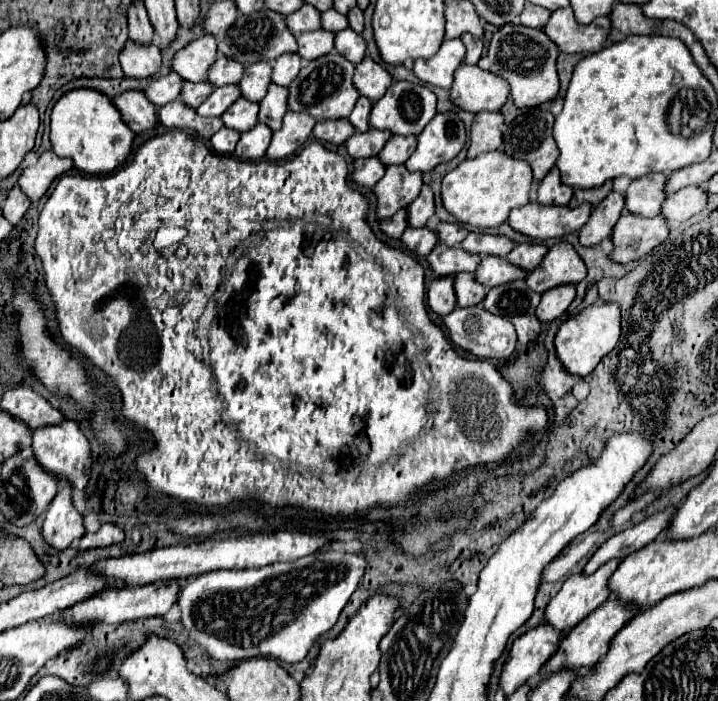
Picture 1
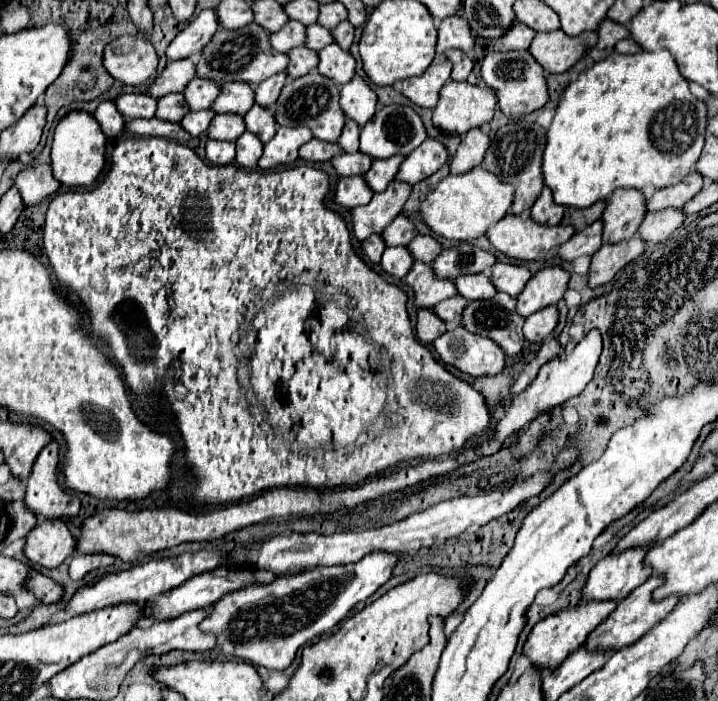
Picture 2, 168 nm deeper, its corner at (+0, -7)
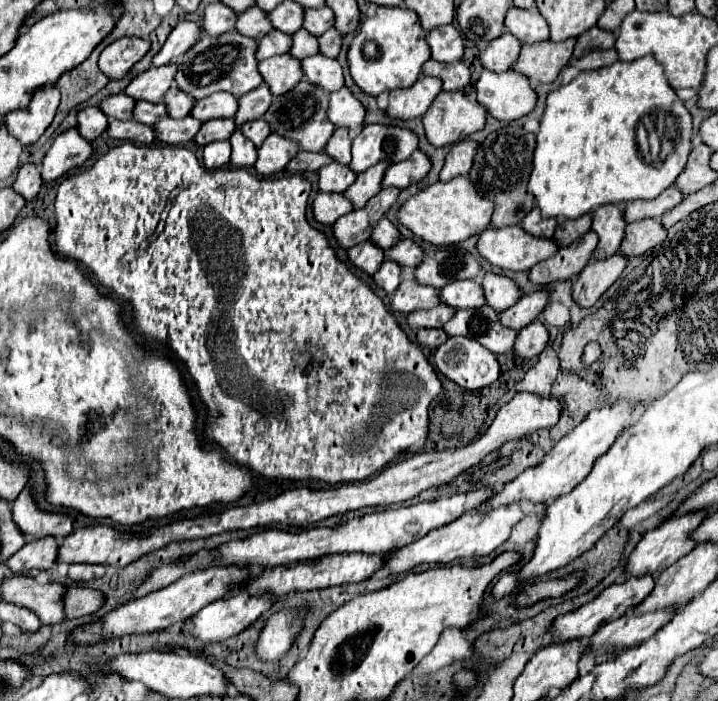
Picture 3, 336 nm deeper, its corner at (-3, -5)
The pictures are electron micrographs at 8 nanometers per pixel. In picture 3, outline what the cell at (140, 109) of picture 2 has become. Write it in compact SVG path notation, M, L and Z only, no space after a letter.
M118 93L118 95L112 95L108 99L102 101L100 109L110 117L110 119L132 119L132 107L136 105L134 99L128 99L128 95L124 93Z

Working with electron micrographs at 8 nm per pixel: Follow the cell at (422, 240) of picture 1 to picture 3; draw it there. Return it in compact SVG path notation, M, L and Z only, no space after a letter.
M386 259L382 267L374 273L376 285L380 285L386 293L394 293L396 287L400 285L400 265L392 259Z

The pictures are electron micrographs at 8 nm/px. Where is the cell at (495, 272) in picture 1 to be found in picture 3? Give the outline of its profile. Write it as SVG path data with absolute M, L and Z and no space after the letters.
M464 279L464 281L452 281L446 287L440 289L440 299L456 309L470 309L470 307L482 307L486 303L484 289L480 283Z

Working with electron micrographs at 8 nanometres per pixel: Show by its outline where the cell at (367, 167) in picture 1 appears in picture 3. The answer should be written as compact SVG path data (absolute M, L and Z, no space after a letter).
M318 193L312 207L314 207L316 221L326 223L326 225L336 223L336 219L340 219L342 215L354 209L352 201L348 201L344 193Z

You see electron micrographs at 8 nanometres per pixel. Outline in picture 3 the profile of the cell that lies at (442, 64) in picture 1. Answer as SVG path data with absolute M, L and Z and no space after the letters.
M420 75L412 87L390 91L388 115L396 119L422 117L424 111L432 105L432 99L442 91L442 83L436 77Z

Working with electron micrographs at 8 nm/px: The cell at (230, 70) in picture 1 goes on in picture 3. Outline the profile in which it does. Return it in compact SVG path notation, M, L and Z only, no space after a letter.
M172 87L172 91L168 91L164 95L164 103L168 105L170 117L180 119L192 111L196 99L192 99L192 95L184 95L184 91L176 91L176 87Z

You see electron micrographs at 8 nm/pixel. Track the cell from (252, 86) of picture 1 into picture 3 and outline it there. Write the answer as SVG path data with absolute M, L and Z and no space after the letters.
M218 91L216 95L210 95L208 99L200 99L194 105L190 115L200 119L202 123L206 123L210 119L234 117L236 115L236 107L238 107L236 95L228 95L228 91Z

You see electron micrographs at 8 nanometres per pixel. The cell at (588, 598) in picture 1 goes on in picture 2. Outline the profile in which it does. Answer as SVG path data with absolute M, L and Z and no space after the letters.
M639 545L617 555L607 555L589 573L583 601L621 601L637 585L643 585L653 569L645 565L645 553L653 545Z

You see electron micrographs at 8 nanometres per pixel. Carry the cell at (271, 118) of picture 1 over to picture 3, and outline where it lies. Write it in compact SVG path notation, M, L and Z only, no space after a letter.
M254 119L252 123L244 123L244 127L240 127L240 129L256 147L260 147L264 143L264 139L272 133L268 123L264 123L264 119Z

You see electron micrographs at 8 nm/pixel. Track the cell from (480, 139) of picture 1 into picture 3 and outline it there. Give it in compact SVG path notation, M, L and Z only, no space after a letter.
M472 139L458 141L446 155L446 163L440 171L440 181L450 181L456 175L468 175L476 149L478 149L478 143Z

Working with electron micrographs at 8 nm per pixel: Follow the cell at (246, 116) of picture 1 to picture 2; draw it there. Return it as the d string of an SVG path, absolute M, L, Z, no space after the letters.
M225 113L225 115L215 115L205 133L209 139L235 141L243 131L245 131L245 123L241 121L241 117Z

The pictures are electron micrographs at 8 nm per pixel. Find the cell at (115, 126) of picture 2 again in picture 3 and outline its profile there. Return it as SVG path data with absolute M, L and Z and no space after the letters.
M86 107L78 113L78 131L88 141L94 141L108 127L108 117L100 113L100 107Z

